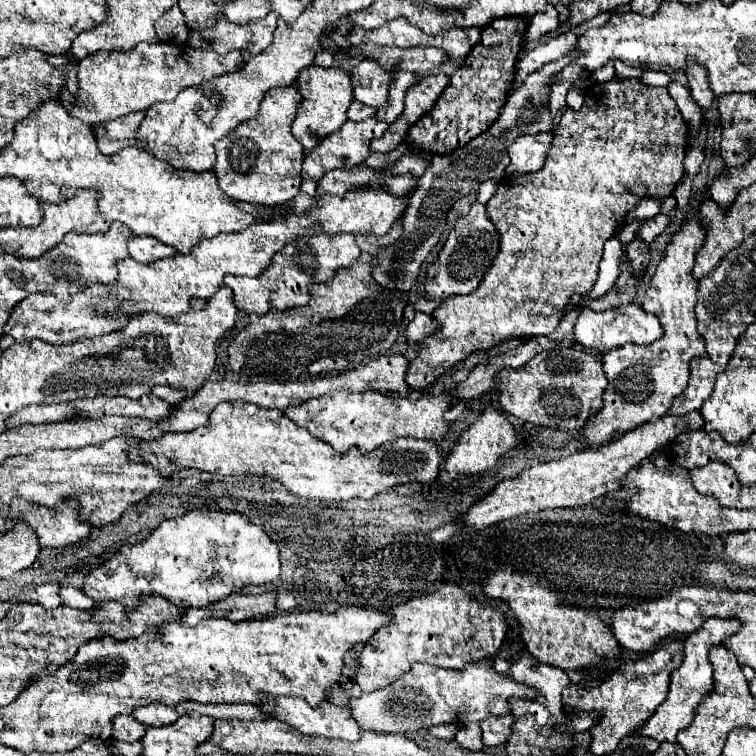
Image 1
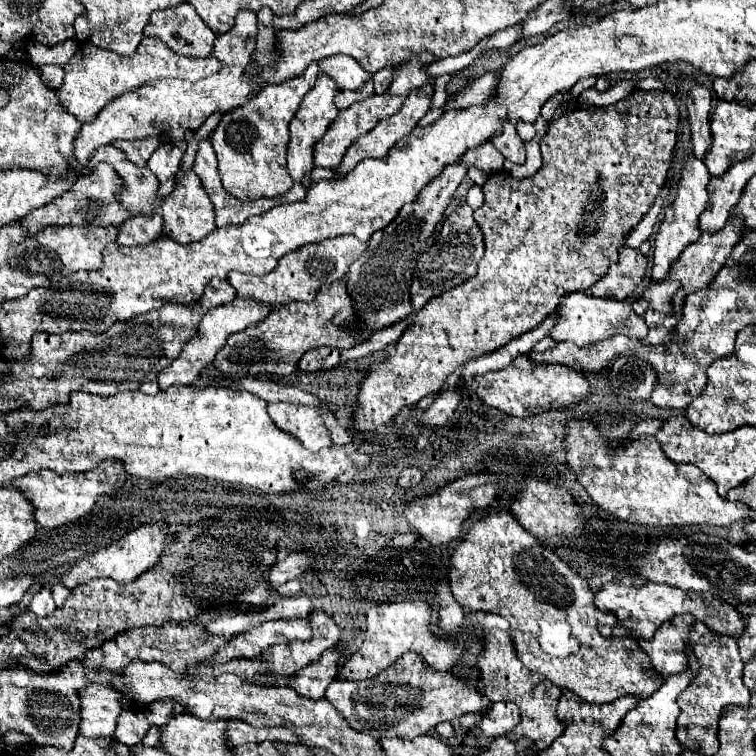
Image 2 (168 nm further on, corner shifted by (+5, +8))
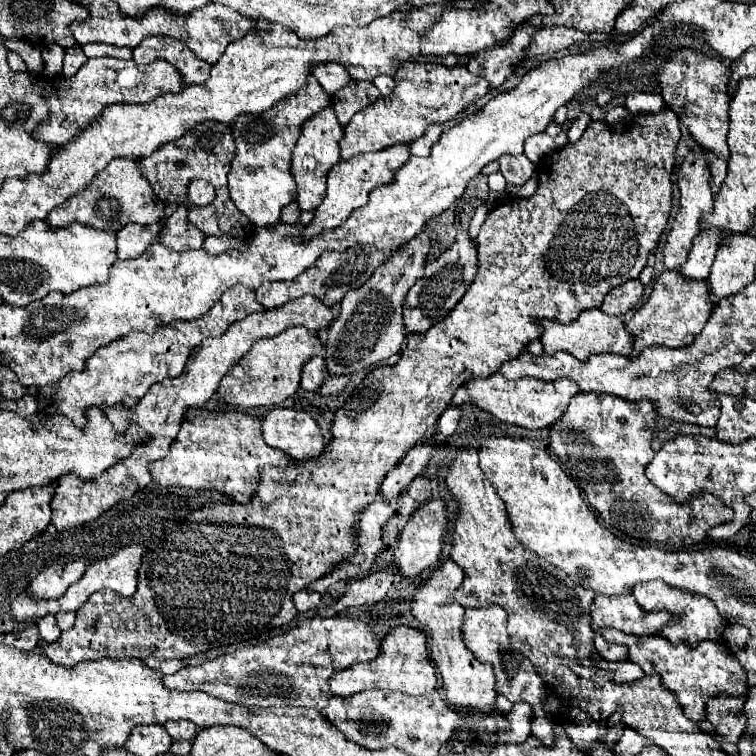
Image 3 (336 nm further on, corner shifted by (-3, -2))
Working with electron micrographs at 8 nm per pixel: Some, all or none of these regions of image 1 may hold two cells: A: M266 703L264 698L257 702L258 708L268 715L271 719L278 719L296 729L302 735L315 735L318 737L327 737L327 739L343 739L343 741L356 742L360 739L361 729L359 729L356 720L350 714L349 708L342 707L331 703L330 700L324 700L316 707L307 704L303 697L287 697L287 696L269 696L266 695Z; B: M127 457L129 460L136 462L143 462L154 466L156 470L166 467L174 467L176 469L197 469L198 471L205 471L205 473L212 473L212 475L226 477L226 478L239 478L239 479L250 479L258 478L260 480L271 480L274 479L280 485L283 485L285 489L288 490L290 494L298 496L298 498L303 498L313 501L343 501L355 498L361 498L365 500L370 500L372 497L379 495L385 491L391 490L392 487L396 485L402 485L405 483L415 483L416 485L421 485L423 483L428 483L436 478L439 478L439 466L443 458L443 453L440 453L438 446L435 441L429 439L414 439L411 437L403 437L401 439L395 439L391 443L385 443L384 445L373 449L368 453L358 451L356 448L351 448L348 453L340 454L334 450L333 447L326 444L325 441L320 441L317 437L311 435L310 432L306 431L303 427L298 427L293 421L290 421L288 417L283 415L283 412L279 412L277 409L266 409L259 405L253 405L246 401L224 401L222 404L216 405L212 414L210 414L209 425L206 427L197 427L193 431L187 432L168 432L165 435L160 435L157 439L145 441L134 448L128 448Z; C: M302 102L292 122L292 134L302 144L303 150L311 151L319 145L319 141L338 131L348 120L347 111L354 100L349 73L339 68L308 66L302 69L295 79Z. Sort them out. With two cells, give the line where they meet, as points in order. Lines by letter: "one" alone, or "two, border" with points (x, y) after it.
A: one
B: one
C: one

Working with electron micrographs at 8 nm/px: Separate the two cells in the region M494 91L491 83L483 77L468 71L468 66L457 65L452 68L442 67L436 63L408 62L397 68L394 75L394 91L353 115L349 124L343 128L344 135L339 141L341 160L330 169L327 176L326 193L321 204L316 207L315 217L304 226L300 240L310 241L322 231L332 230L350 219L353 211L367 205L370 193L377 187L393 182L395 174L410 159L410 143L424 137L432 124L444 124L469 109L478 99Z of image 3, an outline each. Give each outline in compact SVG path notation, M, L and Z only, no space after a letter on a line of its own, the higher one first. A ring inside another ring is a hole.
M404 63L395 72L393 93L378 97L377 101L355 113L343 128L344 135L339 141L341 160L382 151L396 144L413 143L424 137L432 124L444 124L493 91L491 83L470 73L467 65L447 68L436 63Z
M396 144L396 146L386 147L382 151L358 154L352 159L338 161L328 173L326 193L321 204L316 207L315 217L311 219L311 223L304 226L300 240L302 242L310 241L320 235L322 231L332 230L343 225L347 219L350 219L353 211L367 205L369 195L375 188L392 183L397 171L409 159L410 144Z

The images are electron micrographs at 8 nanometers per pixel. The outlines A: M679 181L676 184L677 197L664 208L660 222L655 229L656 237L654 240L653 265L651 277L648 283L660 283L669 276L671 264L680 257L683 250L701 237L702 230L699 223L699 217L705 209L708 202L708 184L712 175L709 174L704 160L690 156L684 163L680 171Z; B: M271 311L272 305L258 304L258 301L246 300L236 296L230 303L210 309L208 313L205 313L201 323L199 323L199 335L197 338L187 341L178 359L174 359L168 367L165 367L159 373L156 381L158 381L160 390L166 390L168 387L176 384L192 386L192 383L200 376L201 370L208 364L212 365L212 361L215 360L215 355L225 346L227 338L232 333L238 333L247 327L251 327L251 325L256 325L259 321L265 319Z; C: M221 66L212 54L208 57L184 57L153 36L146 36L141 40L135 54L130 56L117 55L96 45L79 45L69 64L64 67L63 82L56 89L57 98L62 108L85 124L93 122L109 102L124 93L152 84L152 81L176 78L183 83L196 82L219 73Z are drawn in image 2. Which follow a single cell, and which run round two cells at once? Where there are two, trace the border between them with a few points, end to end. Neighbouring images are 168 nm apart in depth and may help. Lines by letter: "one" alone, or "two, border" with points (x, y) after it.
A: one
B: one
C: one

